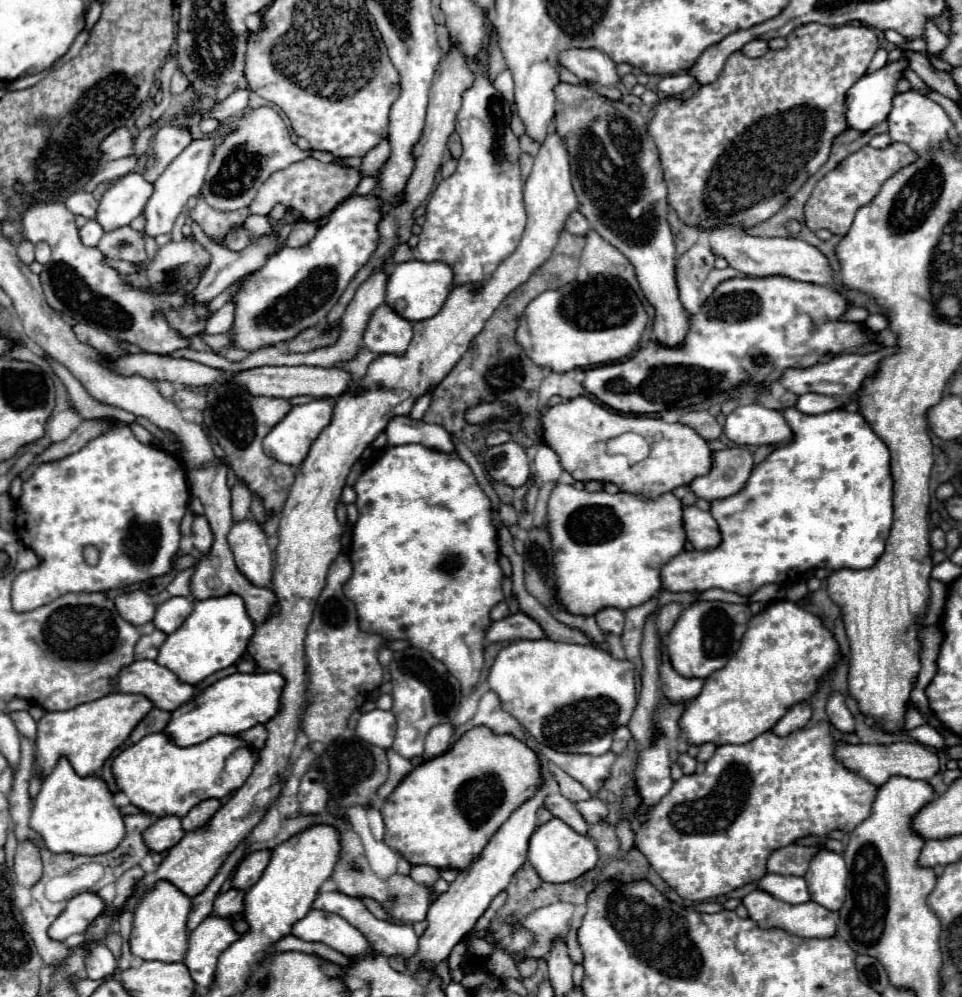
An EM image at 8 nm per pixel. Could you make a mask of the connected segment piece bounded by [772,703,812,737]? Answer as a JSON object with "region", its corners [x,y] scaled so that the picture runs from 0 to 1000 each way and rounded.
{"region":[[[830,705],[830,707],[823,707],[817,717],[802,729],[802,735],[809,737],[809,739],[817,739],[834,729],[838,729],[838,725],[842,723],[844,719],[844,713],[838,705]]]}

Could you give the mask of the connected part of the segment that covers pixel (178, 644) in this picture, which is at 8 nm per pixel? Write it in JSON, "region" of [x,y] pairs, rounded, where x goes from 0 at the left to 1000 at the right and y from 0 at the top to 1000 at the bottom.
{"region":[[[247,597],[202,603],[202,613],[185,633],[173,639],[164,653],[162,665],[185,677],[189,685],[206,687],[216,677],[243,667],[256,653],[258,641],[264,637],[264,625],[256,615],[254,603]]]}

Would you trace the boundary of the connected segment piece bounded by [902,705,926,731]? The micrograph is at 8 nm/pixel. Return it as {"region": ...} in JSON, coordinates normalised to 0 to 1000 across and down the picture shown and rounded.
{"region":[[[946,707],[941,716],[941,724],[938,729],[940,731],[939,733],[946,733],[960,726],[963,726],[963,723],[957,715],[949,707]]]}

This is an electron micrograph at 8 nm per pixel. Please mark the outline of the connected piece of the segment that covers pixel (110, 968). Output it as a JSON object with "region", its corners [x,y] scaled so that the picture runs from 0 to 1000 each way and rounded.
{"region":[[[96,946],[94,956],[89,960],[89,978],[91,982],[110,982],[112,978],[119,978],[123,972],[123,964],[116,958],[116,954],[108,946]]]}

